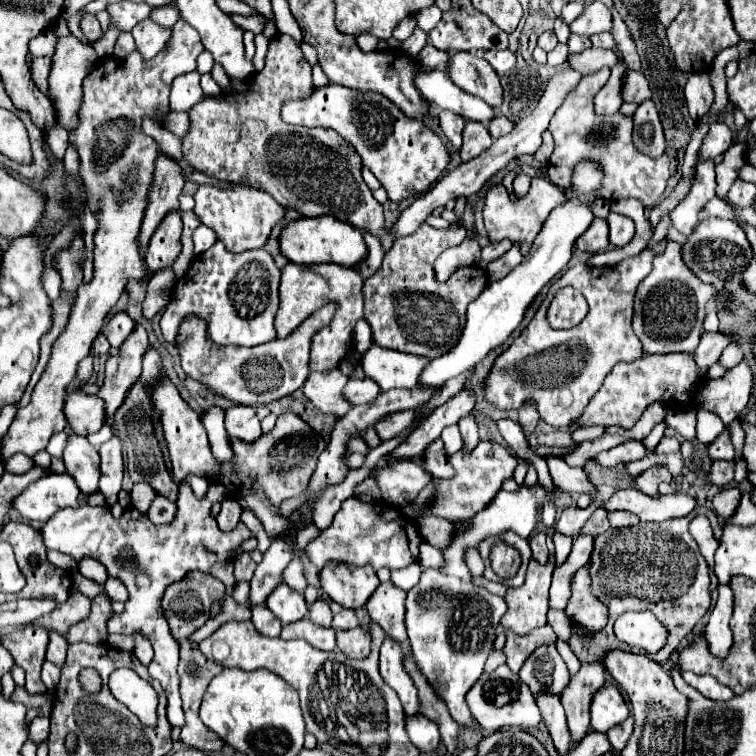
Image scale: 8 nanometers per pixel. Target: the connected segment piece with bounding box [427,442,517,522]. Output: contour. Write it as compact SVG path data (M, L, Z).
M479 442L475 450L471 452L455 452L451 458L451 464L455 468L455 476L451 480L437 480L437 496L427 514L443 516L447 520L471 520L475 514L479 514L501 490L501 484L509 478L513 478L517 458L501 444L497 442Z

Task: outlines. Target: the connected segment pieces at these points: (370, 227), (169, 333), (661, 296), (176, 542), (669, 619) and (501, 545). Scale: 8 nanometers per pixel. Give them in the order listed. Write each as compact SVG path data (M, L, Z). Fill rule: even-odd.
M275 34L269 44L269 54L265 68L251 78L251 90L245 94L231 96L205 96L199 104L189 110L189 132L183 138L183 164L193 170L207 174L217 180L227 182L247 182L255 188L269 192L281 206L295 208L307 218L315 218L321 214L331 214L337 220L353 224L355 228L363 228L371 236L375 236L383 250L389 252L393 236L385 228L383 206L373 198L369 186L361 178L361 158L351 144L347 144L335 130L325 128L305 128L291 126L281 120L281 108L286 101L307 98L313 92L311 82L311 66L303 58L297 42L287 34Z
M217 240L207 252L203 252L195 264L187 270L187 276L175 284L171 306L161 316L163 338L173 344L173 336L181 320L189 314L197 314L209 324L209 338L219 344L235 346L257 346L275 338L273 318L279 306L279 278L281 272L275 266L273 256L259 250L245 250L241 254L227 252L221 240Z
M667 238L665 252L655 256L653 270L639 284L635 294L633 330L643 342L645 354L695 352L703 334L703 318L707 302L715 298L715 288L703 284L683 262L681 244Z
M211 484L203 498L197 498L189 486L179 486L177 500L177 516L171 524L155 526L149 522L147 514L141 514L137 508L125 508L121 518L113 518L107 506L89 506L83 504L79 508L59 510L43 528L43 540L49 550L57 550L69 554L75 562L83 558L93 558L107 568L107 576L119 578L129 590L129 600L125 602L125 612L113 614L107 622L109 632L133 634L141 632L149 638L153 646L153 662L149 664L149 672L157 678L167 692L167 720L171 726L183 726L183 710L179 696L179 676L177 676L177 660L179 660L179 642L171 636L167 618L163 616L161 598L169 584L183 580L187 572L199 570L203 574L211 572L211 566L217 562L231 562L235 550L251 538L251 530L245 524L237 524L231 532L221 532L215 518L211 516L211 506L221 503L229 496L229 490L220 484Z
M697 506L691 516L681 520L667 520L661 524L643 522L633 528L609 530L595 538L595 550L591 554L591 576L595 586L607 586L607 608L609 608L609 624L601 632L593 632L595 642L587 642L573 628L573 636L569 646L573 654L583 662L599 662L607 650L623 648L629 650L627 644L619 644L613 634L613 622L627 610L649 610L655 612L659 622L669 630L667 648L673 652L679 642L691 636L695 624L709 612L711 608L711 592L709 592L709 568L705 558L699 552L697 542L689 534L687 526L697 516L705 514L715 528L719 528L717 514L707 506Z
M502 540L492 547L489 560L491 560L493 572L501 578L513 578L521 564L521 556Z

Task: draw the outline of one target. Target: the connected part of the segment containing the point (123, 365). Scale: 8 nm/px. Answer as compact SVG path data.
M137 324L135 332L121 346L119 354L107 360L107 374L97 392L97 396L105 402L107 420L113 418L113 414L123 404L127 392L133 388L137 378L141 376L141 358L147 346L149 346L147 332L143 326Z

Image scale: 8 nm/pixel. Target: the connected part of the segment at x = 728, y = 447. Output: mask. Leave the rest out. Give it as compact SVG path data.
M725 430L713 444L711 444L711 458L715 460L731 460L731 452L735 452L731 440L729 440L729 430Z

